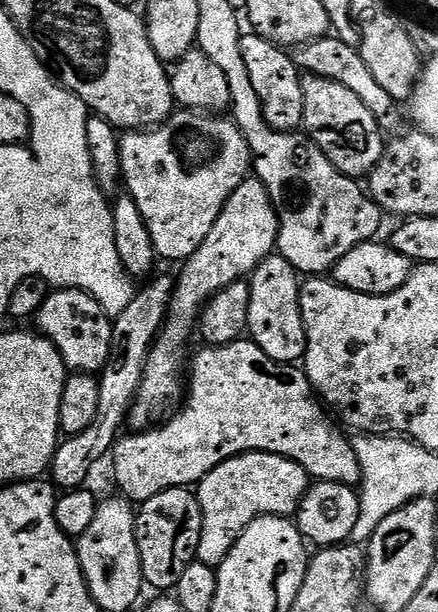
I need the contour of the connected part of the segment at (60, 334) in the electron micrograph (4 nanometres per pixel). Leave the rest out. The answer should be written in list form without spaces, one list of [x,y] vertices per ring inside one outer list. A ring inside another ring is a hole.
[[[55,289],[49,292],[35,315],[36,329],[41,337],[55,346],[65,361],[66,371],[74,374],[100,375],[111,352],[112,321],[86,290]]]

